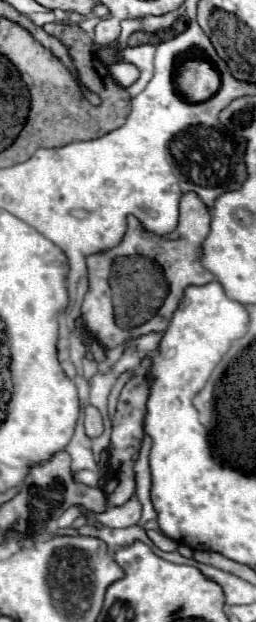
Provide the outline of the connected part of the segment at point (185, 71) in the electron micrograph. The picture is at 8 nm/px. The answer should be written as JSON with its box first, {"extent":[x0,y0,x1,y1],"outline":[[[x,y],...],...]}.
{"extent":[175,56,221,102],"outline":[[[203,56],[183,58],[177,66],[175,74],[175,88],[181,98],[187,102],[205,102],[211,98],[221,86],[219,72],[215,66]]]}

